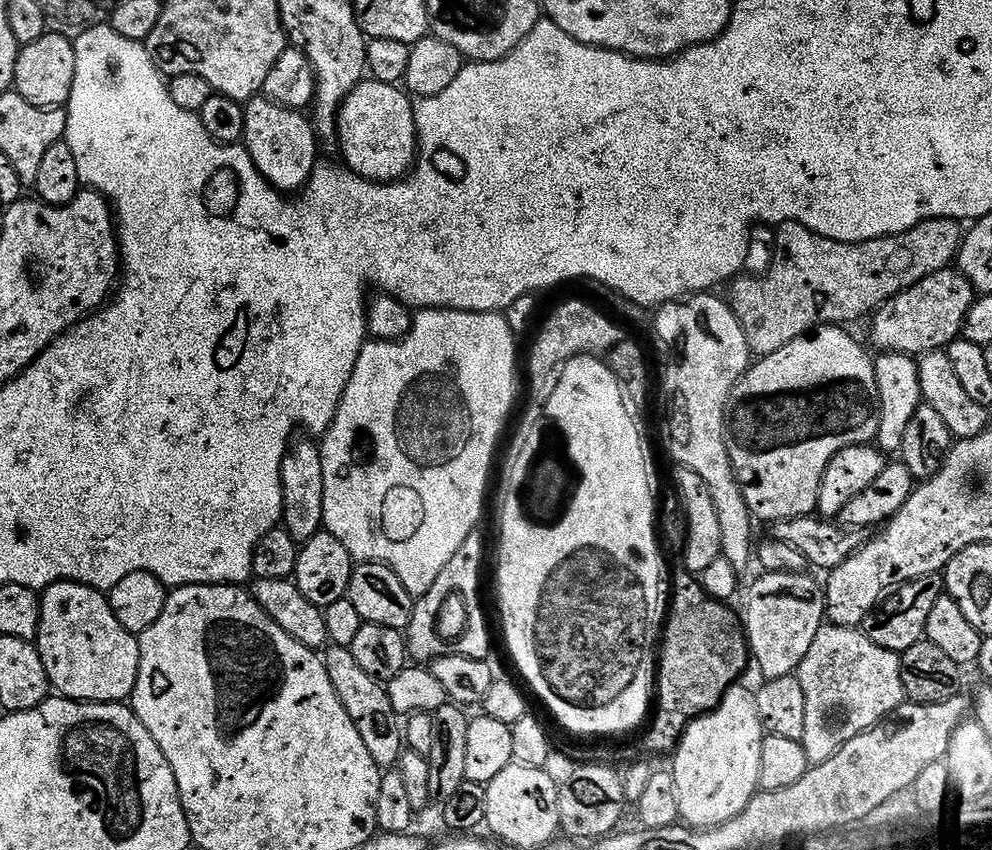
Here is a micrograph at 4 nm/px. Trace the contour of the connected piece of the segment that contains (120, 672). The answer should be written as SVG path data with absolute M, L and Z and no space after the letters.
M53 582L46 589L48 595L48 609L45 607L40 613L40 623L38 625L38 647L40 657L44 660L45 668L49 669L53 677L56 676L60 680L73 680L76 684L85 684L88 688L105 688L106 691L112 692L115 688L125 688L131 690L136 687L136 676L140 672L140 641L133 633L128 632L122 626L122 622L118 622L118 618L114 614L112 607L108 605L108 597L103 592L96 591L95 588L87 588L84 584L75 582Z

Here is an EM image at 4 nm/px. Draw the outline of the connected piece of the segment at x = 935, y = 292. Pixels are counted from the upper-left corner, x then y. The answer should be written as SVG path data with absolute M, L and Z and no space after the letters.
M942 272L933 278L900 292L894 299L886 301L871 315L872 340L877 349L887 353L904 353L911 356L923 355L929 349L927 341L940 330L938 324L946 308L946 300L956 312L965 313L975 301L975 291L965 276L959 273Z

